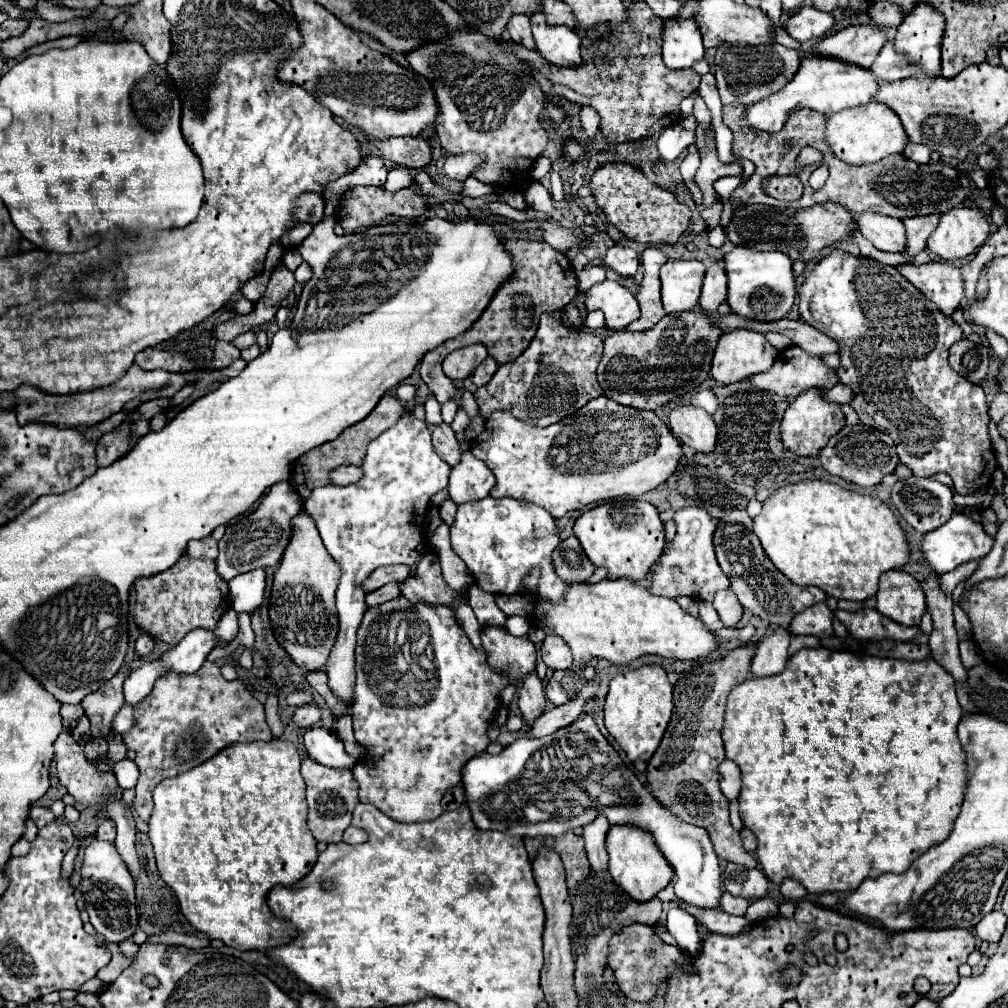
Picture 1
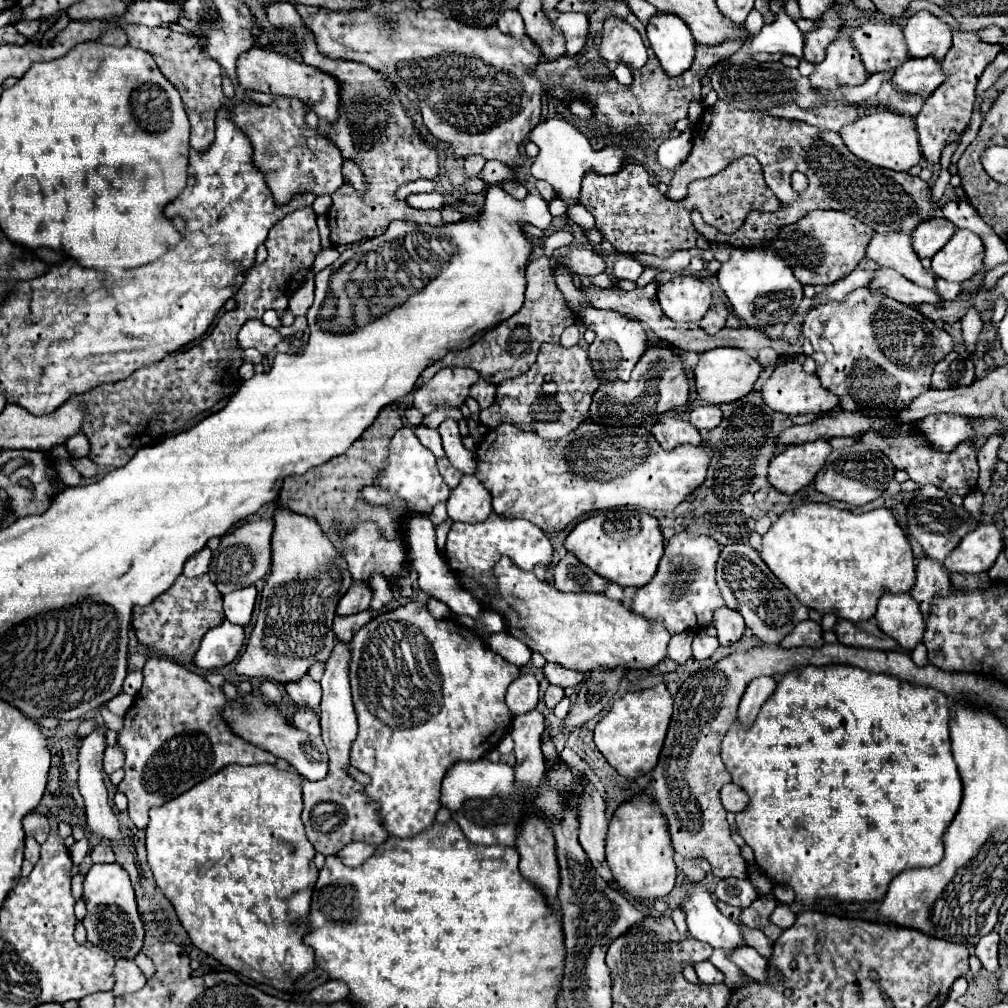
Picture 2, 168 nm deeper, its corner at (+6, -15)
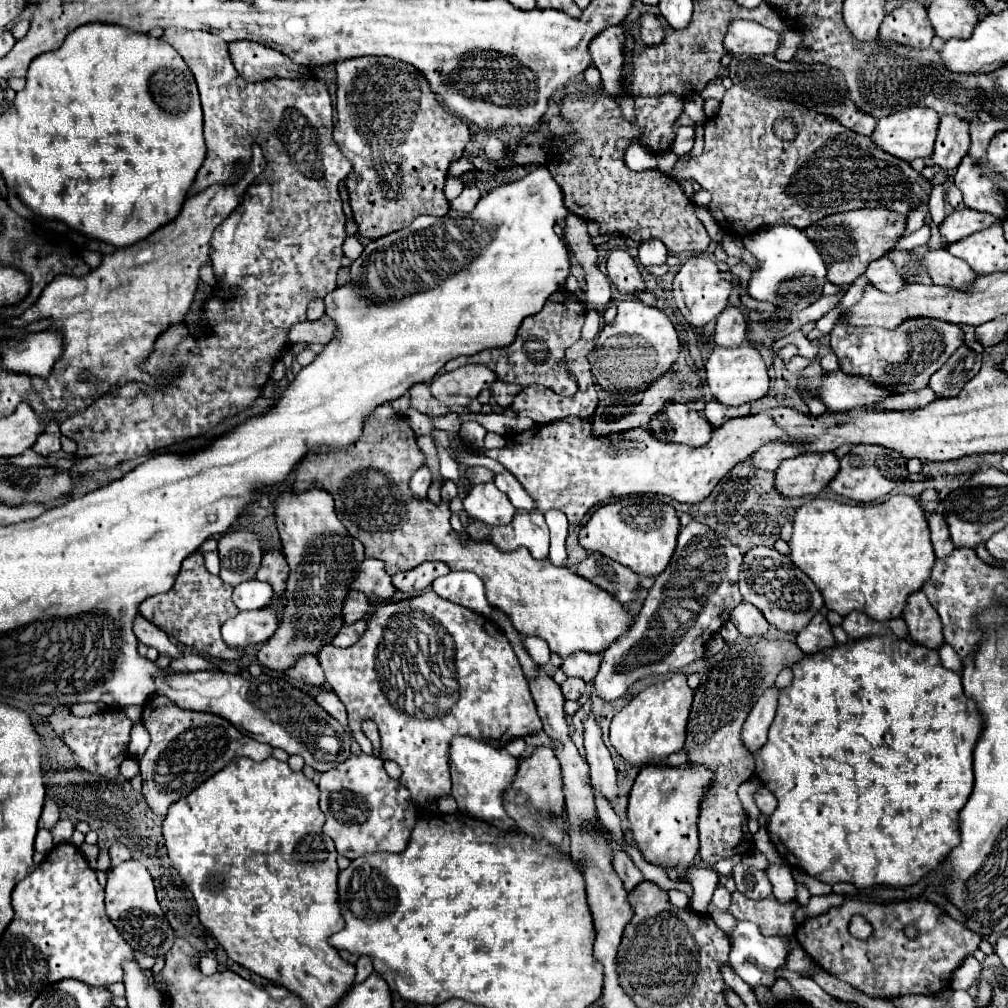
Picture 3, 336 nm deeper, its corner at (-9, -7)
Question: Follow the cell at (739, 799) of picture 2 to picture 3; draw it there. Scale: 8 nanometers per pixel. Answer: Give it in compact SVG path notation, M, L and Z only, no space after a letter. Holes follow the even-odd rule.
M761 787L757 793L755 793L755 803L757 803L757 807L759 807L759 811L763 813L763 815L771 815L773 811L775 811L775 807L777 807L777 799L775 799L775 795L767 789L767 787Z

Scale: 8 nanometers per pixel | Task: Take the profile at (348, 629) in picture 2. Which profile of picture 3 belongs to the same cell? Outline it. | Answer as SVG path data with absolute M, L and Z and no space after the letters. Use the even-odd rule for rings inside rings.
M361 619L361 621L357 621L357 623L353 623L353 625L343 625L341 629L339 629L339 633L333 637L333 645L335 647L351 647L353 643L357 643L359 641L359 637L363 635L363 631L365 631L365 621Z

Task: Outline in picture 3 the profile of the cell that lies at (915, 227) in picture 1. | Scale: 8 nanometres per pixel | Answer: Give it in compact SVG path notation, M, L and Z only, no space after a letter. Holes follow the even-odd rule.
M961 209L943 221L939 225L939 231L947 239L947 243L955 243L955 241L959 241L967 235L973 235L977 231L983 231L983 229L987 229L999 221L1001 221L999 217L989 215L989 213L977 213L971 209Z

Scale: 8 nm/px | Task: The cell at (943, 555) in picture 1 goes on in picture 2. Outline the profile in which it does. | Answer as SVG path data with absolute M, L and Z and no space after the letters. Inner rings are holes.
M980 525L974 531L970 531L962 541L946 555L944 569L948 575L962 573L962 575L974 575L988 571L998 553L1002 551L1002 533L996 525Z

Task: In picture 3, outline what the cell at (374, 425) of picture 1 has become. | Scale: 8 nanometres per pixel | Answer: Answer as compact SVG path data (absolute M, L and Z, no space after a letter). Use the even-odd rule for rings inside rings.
M367 417L363 425L363 433L355 445L349 449L323 449L305 455L303 463L297 465L295 493L309 489L313 483L319 483L327 493L331 493L335 501L335 513L339 521L345 525L349 535L359 539L365 547L365 555L379 559L385 563L385 571L395 575L399 571L411 571L427 561L443 561L451 571L471 571L481 577L485 583L487 601L499 611L507 613L519 633L525 637L541 637L549 643L549 649L559 657L567 657L573 651L591 651L603 653L619 635L623 635L631 625L631 615L621 609L615 597L609 597L607 591L601 591L569 567L557 567L551 561L537 561L525 547L513 551L501 551L491 541L481 539L475 541L471 537L463 539L457 535L449 523L451 511L447 503L435 505L429 499L417 499L409 489L409 479L413 473L425 463L423 453L415 443L415 433L407 427L403 419L389 417L379 425L375 417Z

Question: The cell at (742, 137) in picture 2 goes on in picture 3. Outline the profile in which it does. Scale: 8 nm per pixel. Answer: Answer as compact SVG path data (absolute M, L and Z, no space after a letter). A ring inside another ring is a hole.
M733 85L731 89L727 89L727 93L725 93L725 97L721 101L721 111L715 117L707 119L707 123L705 123L705 147L703 147L703 153L699 157L679 157L669 175L673 179L693 179L705 191L709 191L713 195L709 211L713 213L713 217L721 225L721 229L727 231L727 233L753 233L753 231L757 231L757 229L761 229L761 227L765 227L769 223L787 223L787 225L793 225L797 229L807 229L809 225L817 223L819 219L823 219L823 217L827 217L831 213L843 213L843 211L851 211L851 209L863 209L863 207L885 207L885 209L897 211L901 215L909 215L909 211L915 209L921 199L929 199L929 193L931 193L931 183L923 175L919 175L907 161L897 159L897 157L885 153L883 149L879 149L869 137L855 135L851 129L843 127L833 117L817 115L817 113L809 111L801 103L785 101L785 99L775 99L775 97L763 97L763 95L757 95L753 91L743 89L739 85ZM779 117L791 117L795 121L795 125L797 125L797 139L793 139L793 141L777 139L777 135L773 133L773 123Z

